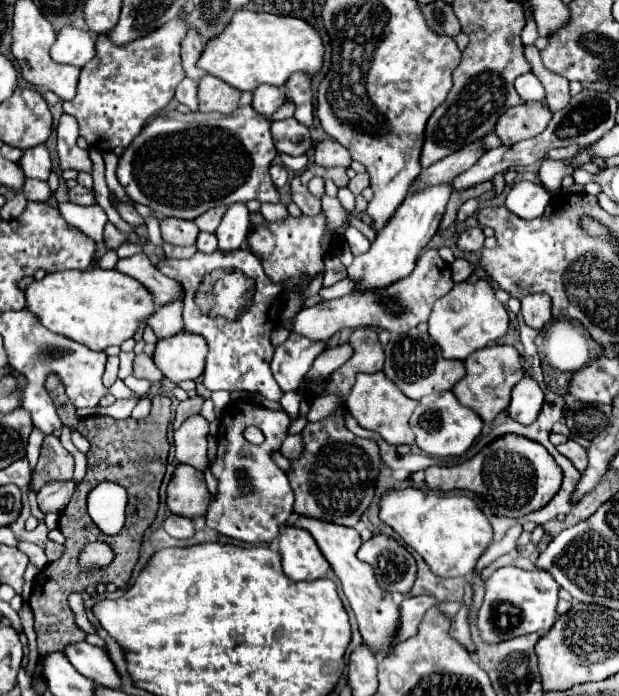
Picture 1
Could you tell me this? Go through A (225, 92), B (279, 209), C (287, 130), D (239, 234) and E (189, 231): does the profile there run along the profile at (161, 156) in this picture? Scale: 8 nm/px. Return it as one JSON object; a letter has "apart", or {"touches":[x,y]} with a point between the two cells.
{"A":{"touches":[217,111]},"B":{"touches":[271,202]},"C":{"touches":[272,139]},"D":{"touches":[235,202]},"E":{"touches":[179,218]}}

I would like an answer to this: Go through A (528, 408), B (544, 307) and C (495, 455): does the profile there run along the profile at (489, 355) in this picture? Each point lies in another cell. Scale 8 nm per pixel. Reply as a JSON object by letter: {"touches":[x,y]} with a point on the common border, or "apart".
{"A":{"touches":[511,392]},"B":"apart","C":"apart"}

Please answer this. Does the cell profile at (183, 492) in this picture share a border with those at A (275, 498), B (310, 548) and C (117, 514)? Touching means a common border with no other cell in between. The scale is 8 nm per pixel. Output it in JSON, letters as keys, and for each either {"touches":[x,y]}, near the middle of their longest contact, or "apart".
{"A":{"touches":[208,505]},"B":"apart","C":"apart"}

